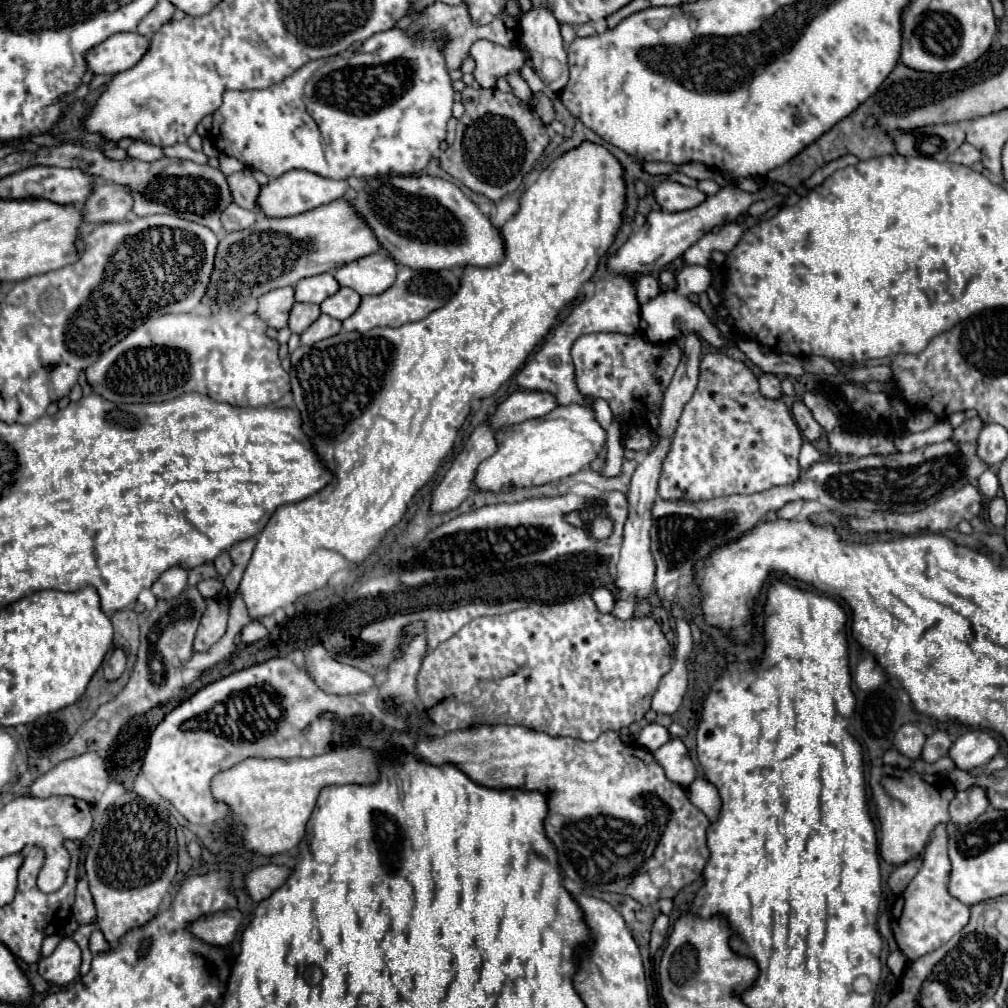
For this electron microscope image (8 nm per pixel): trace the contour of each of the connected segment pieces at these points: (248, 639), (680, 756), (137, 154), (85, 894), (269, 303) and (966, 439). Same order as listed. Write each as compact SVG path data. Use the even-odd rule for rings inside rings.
M246 625L244 627L244 631L242 631L242 641L246 643L246 645L252 645L252 643L258 643L258 641L262 641L262 639L266 639L268 637L268 629L266 627L262 627L262 625Z
M670 739L652 755L656 763L660 763L660 767L664 769L670 781L680 783L682 787L688 787L696 779L696 767L688 757L688 751L680 739Z
M134 141L128 147L128 157L138 159L138 161L156 161L164 155L162 155L162 149L156 147L156 145L150 145L150 143L144 143L144 141Z
M84 879L78 881L78 889L76 889L76 903L72 907L74 919L80 925L90 925L96 923L96 909L94 909L94 901L92 895L88 891L88 883Z
M282 287L268 291L258 299L258 315L274 329L282 329L288 323L290 309L294 305L294 287Z
M974 417L974 419L968 419L968 421L964 421L958 429L954 429L954 433L952 433L952 441L954 443L972 443L972 441L976 441L978 439L978 433L980 433L980 429L982 429L982 421L980 421L980 417Z

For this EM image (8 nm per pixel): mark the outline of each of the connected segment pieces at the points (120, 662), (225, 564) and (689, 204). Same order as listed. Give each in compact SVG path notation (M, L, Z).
M116 649L110 657L108 657L108 661L104 663L104 677L106 677L106 681L116 681L122 673L124 673L124 669L126 669L126 655L124 655L124 651L122 649Z
M228 553L218 555L218 557L214 559L214 567L216 567L216 573L218 573L218 575L226 577L226 575L230 573L230 569L232 569L232 559L228 557Z
M660 181L652 189L652 195L664 211L686 211L700 205L706 199L706 195L700 189L684 187L674 181Z

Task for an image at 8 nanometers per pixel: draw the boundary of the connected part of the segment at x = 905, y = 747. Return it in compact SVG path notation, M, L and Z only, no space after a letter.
M908 723L908 725L902 725L902 727L896 731L894 749L896 749L898 753L902 753L904 757L908 757L908 759L918 759L920 753L922 753L924 741L926 741L924 733L922 733L916 725Z

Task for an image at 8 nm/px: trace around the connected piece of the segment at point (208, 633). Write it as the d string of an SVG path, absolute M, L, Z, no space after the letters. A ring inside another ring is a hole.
M226 601L208 603L194 639L194 651L208 651L224 635L228 623L228 609L230 607Z

